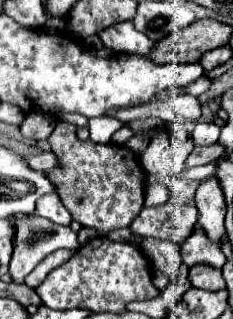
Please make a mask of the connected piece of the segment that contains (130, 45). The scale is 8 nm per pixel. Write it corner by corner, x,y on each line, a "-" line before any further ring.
131,21
117,23
109,29
105,29
101,35
101,41
105,47
109,47
115,53
137,53
137,55
149,55
155,47
153,41
149,41
143,33
139,33

